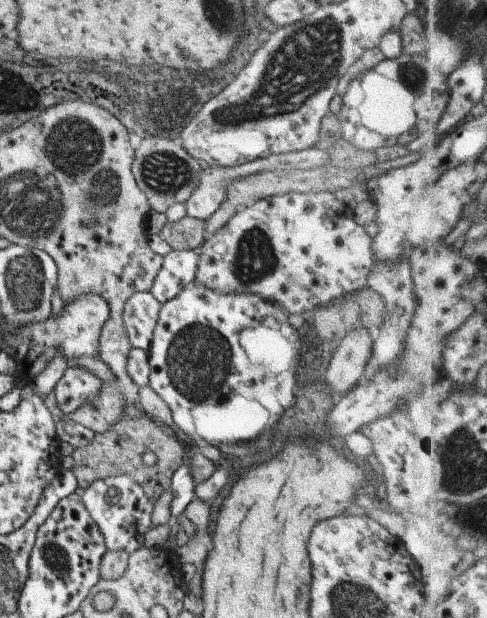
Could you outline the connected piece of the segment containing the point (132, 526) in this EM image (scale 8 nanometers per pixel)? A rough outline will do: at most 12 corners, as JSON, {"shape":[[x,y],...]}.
{"shape":[[129,475],[79,490],[109,551],[131,555],[155,502]]}

